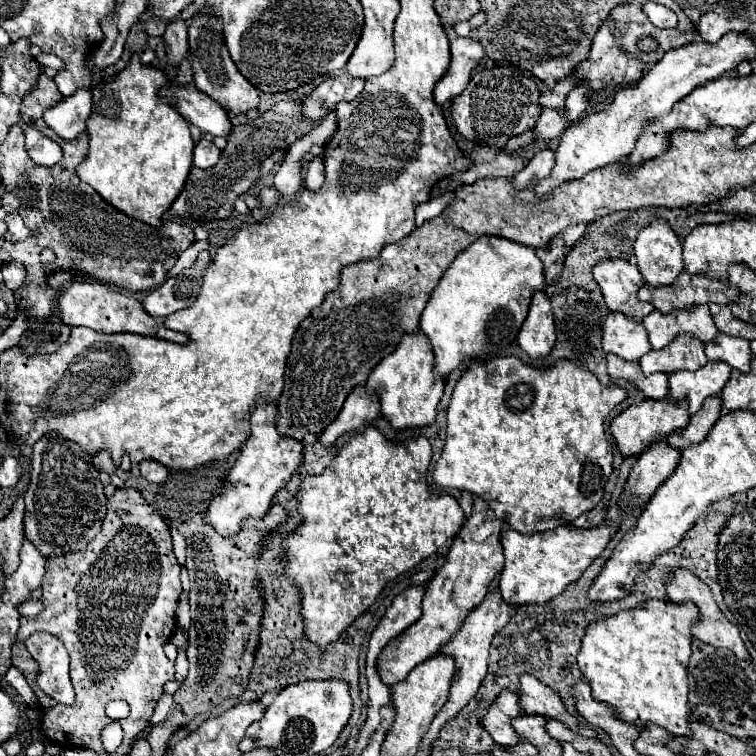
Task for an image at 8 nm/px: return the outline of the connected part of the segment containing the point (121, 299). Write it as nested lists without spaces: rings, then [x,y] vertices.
[[[96,279],[92,281],[74,281],[58,299],[58,311],[62,321],[66,321],[66,325],[76,327],[90,327],[94,331],[100,333],[138,333],[138,335],[150,335],[150,337],[160,337],[166,341],[174,341],[174,343],[186,343],[190,337],[186,333],[178,333],[172,331],[168,327],[164,327],[162,321],[154,319],[152,315],[148,315],[142,307],[142,303],[138,299],[134,299],[134,295],[128,295],[124,291],[116,291],[106,283],[100,283]]]

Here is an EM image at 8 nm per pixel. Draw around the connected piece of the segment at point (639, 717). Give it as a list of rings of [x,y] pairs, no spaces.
[[[652,599],[634,609],[590,623],[578,653],[578,667],[592,687],[592,697],[614,707],[618,717],[632,725],[638,725],[638,721],[640,727],[654,723],[676,737],[690,737],[692,713],[688,705],[688,661],[692,655],[692,625],[696,625],[700,619],[700,611],[694,603],[676,605],[670,601]]]

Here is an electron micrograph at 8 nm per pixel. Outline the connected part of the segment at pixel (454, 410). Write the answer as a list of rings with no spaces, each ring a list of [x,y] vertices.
[[[518,357],[472,363],[452,393],[446,445],[432,471],[434,485],[444,491],[454,489],[478,495],[498,519],[522,535],[568,525],[600,503],[612,473],[612,449],[606,441],[604,419],[626,399],[626,391],[606,387],[606,399],[602,393],[604,385],[590,371],[574,367],[574,363],[556,363],[546,371],[524,365]]]

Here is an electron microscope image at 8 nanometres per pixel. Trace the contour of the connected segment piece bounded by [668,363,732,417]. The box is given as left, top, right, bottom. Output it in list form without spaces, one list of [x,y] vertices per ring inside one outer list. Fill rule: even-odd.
[[[706,363],[698,371],[676,371],[670,375],[670,393],[668,397],[672,401],[688,401],[688,413],[690,417],[696,415],[704,403],[706,397],[720,395],[728,377],[730,367],[726,363]]]

